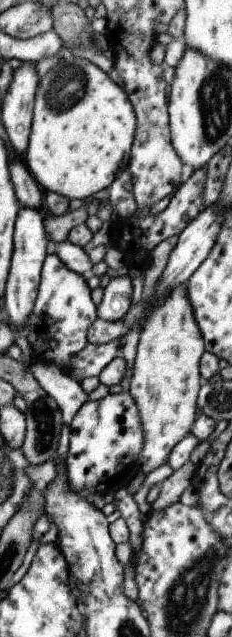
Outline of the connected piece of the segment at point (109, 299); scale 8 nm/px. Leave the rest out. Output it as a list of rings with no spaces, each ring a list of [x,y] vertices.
[[[127,275],[112,277],[103,288],[102,302],[97,306],[97,316],[107,321],[122,319],[132,302],[132,281]]]

